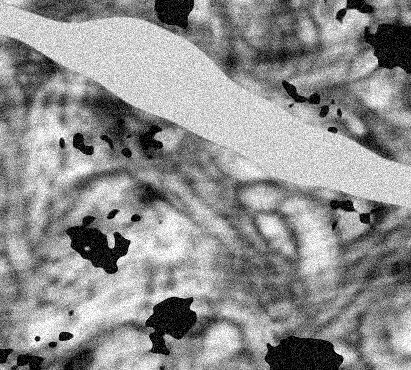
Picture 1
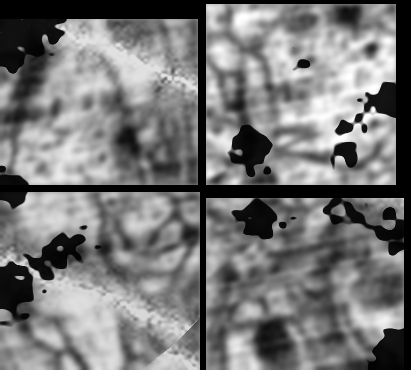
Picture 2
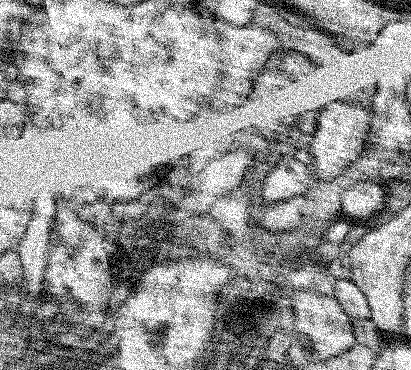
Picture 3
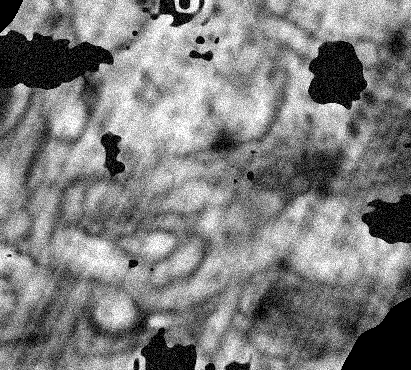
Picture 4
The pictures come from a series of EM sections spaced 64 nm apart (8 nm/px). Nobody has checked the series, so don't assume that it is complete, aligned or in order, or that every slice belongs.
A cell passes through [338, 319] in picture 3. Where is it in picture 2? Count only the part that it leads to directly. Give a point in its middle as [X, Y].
[147, 208]

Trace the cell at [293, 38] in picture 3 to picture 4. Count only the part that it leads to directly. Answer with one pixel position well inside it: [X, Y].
[43, 206]

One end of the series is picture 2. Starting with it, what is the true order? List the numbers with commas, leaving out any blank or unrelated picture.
2, 1, 4, 3

